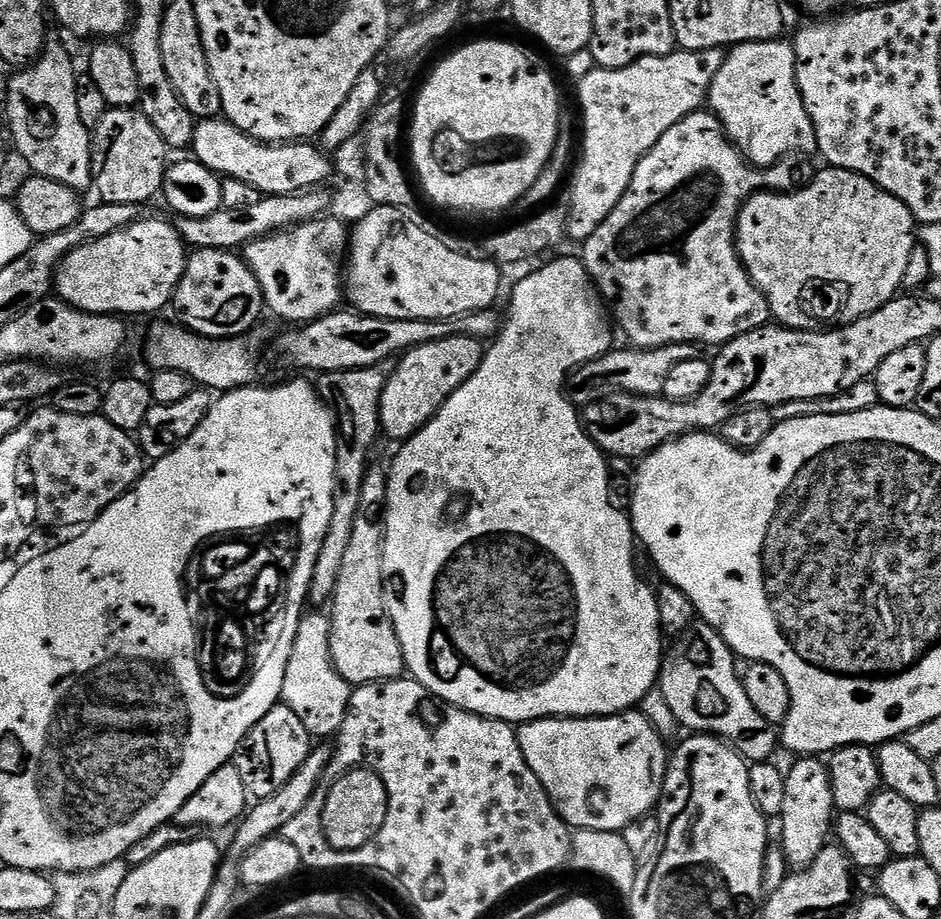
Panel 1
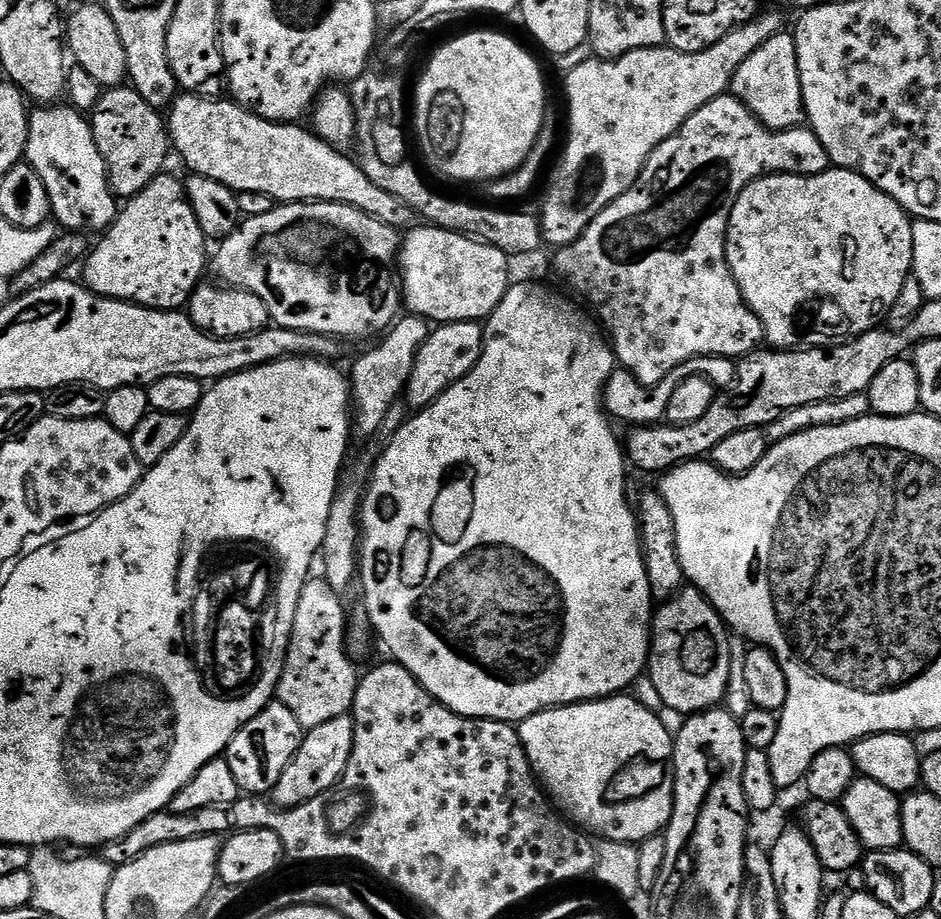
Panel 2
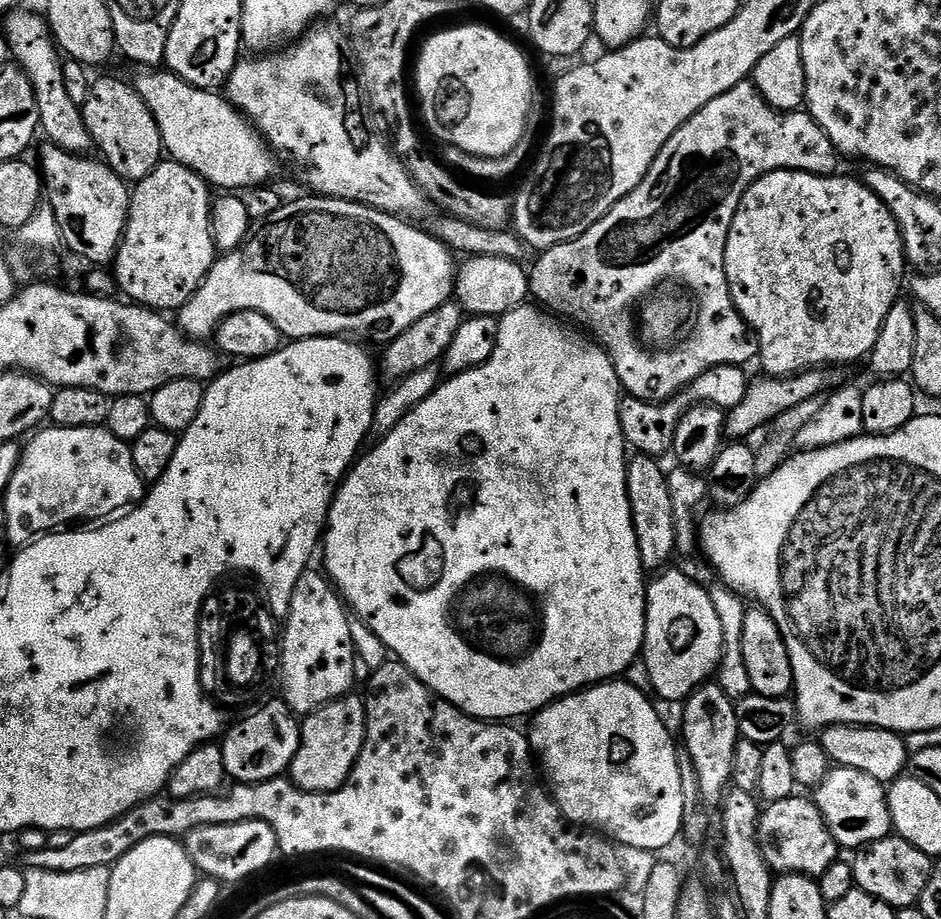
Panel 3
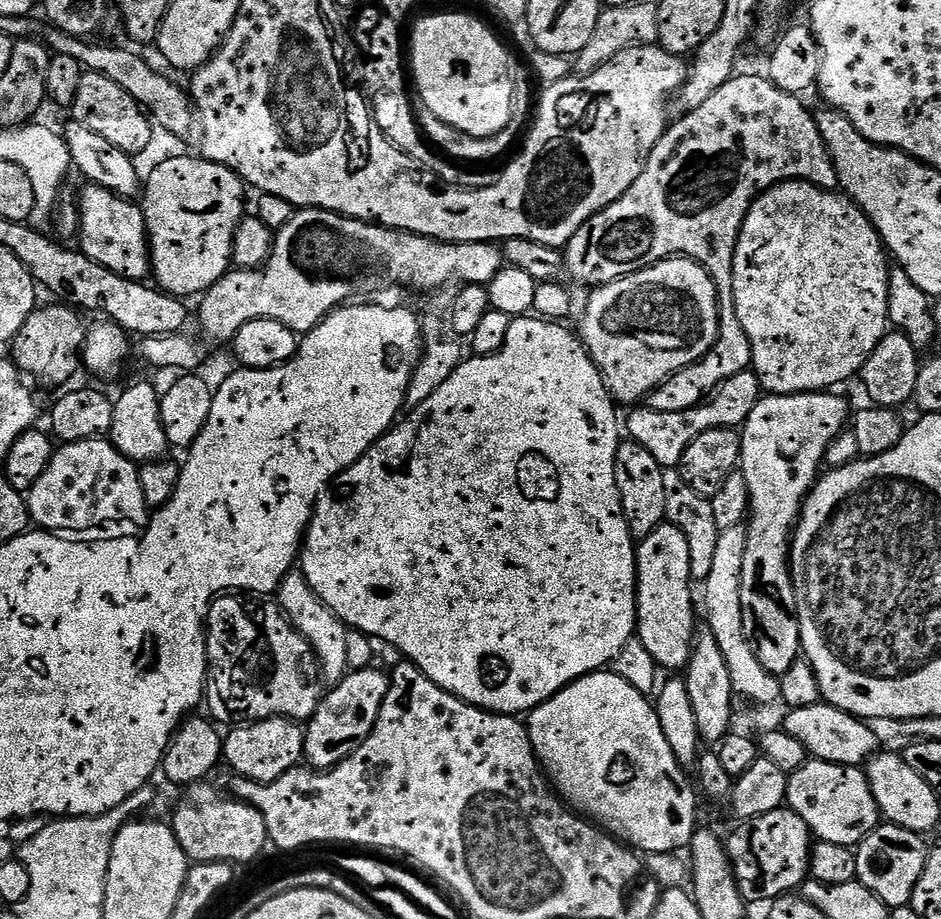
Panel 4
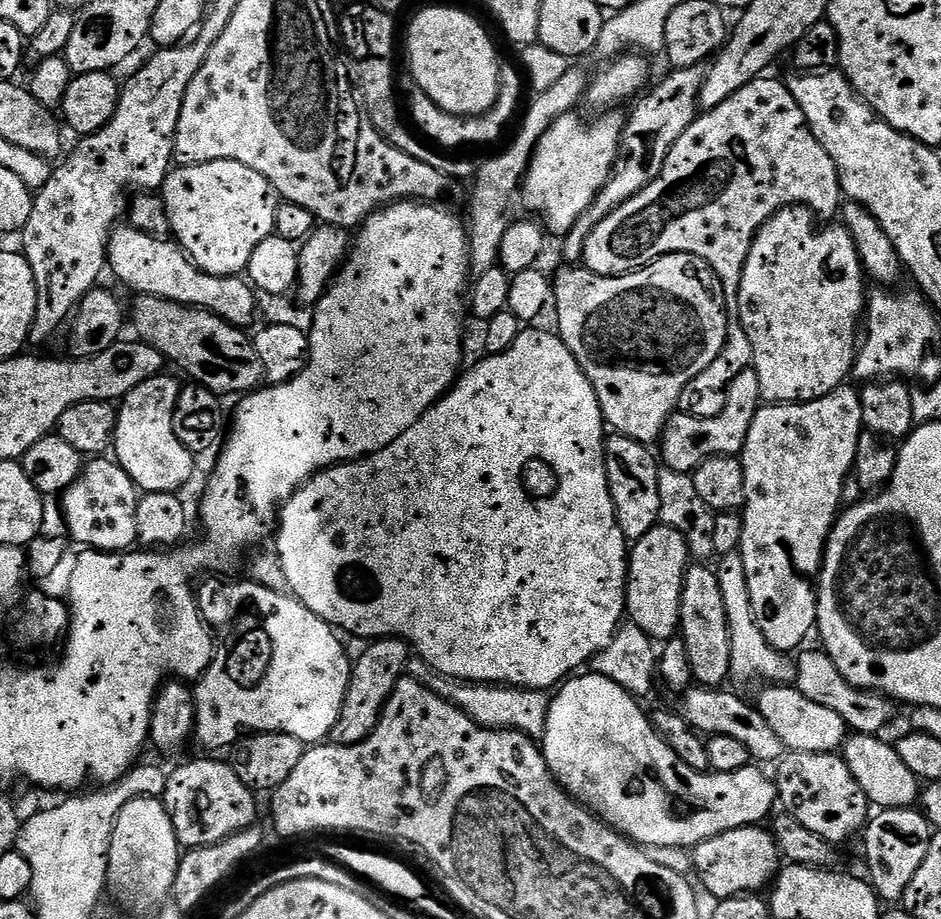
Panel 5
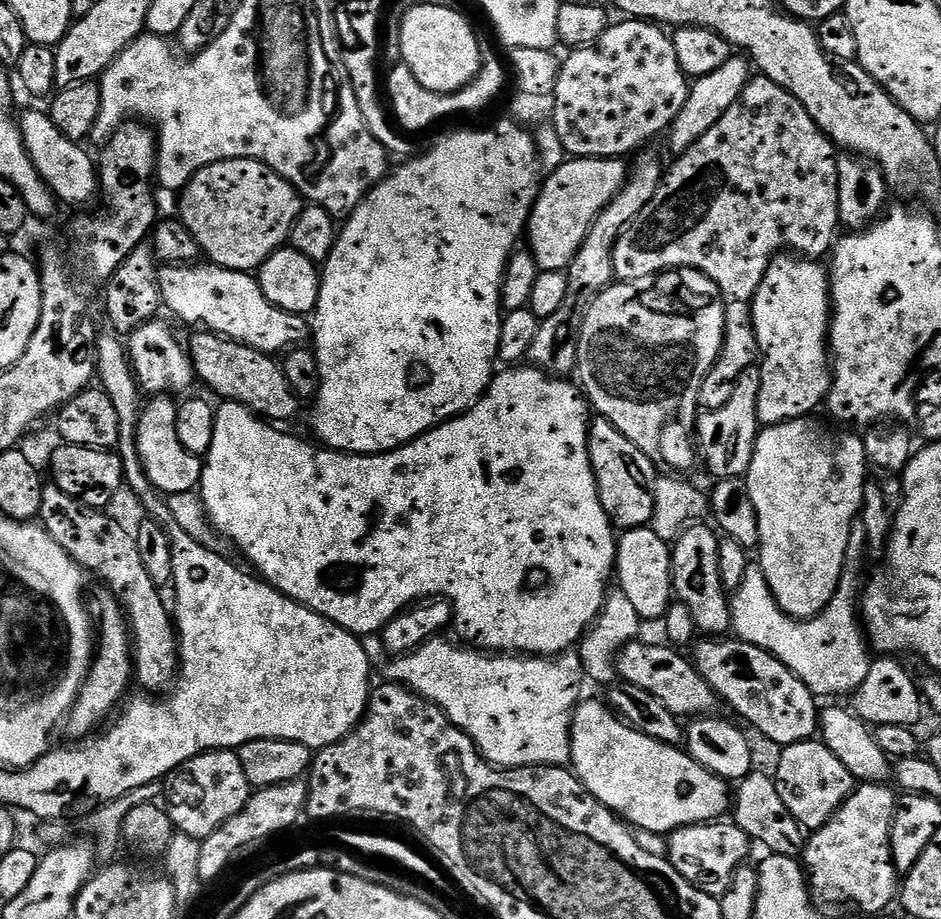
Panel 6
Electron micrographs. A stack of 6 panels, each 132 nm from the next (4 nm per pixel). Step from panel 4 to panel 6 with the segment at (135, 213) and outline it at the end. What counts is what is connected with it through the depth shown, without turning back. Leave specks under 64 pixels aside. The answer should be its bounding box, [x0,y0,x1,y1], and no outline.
[156,262,309,354]

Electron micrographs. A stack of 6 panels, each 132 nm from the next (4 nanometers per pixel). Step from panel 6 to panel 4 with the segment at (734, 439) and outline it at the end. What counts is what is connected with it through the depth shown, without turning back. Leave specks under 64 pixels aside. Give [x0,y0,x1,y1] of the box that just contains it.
[626,370,761,469]

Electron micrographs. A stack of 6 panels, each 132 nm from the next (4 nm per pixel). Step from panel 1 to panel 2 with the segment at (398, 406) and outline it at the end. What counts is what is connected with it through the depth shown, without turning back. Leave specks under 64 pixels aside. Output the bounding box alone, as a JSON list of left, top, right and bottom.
[406,320,484,410]

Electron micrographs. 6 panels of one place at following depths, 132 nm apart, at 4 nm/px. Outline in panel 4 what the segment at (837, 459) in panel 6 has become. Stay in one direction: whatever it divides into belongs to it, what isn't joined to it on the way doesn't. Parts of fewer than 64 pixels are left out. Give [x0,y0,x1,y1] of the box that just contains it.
[738,391,850,676]

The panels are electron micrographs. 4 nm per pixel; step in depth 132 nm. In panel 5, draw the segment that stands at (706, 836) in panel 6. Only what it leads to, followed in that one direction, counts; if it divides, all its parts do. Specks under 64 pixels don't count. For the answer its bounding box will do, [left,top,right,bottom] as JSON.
[691,826,782,902]

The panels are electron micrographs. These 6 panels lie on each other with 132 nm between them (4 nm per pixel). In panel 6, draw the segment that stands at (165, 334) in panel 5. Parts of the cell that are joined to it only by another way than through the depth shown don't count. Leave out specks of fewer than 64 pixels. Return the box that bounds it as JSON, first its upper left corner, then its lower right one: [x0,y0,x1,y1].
[187,330,302,422]

